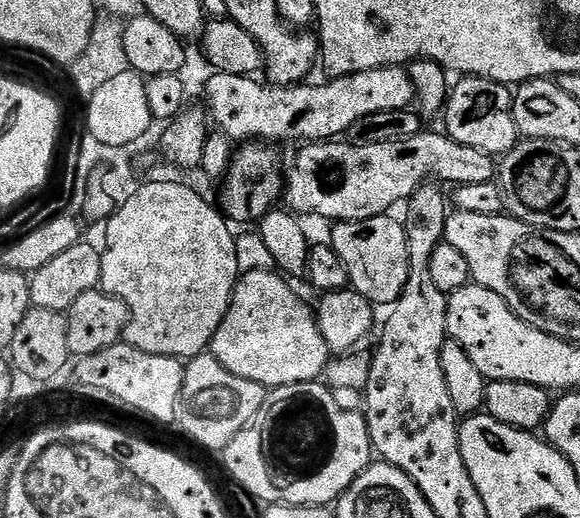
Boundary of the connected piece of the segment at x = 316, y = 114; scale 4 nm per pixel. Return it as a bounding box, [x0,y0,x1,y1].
[205,67,415,142]

